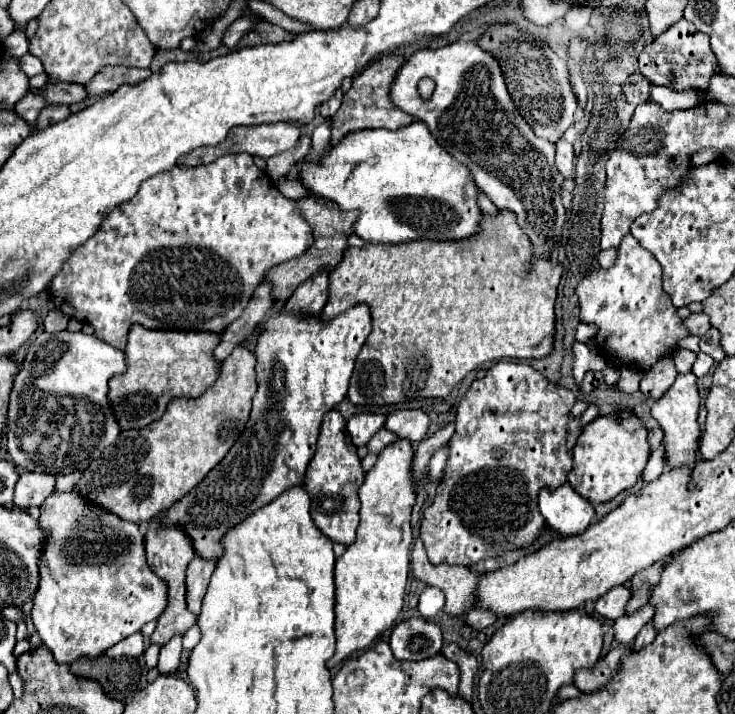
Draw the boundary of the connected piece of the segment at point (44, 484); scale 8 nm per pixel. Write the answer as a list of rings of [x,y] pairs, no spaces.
[[[22,472],[14,490],[14,506],[16,508],[32,508],[40,506],[54,490],[56,478],[42,472]]]

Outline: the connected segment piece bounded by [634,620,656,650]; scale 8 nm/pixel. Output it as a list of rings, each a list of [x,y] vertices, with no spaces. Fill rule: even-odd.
[[[652,620],[638,632],[638,636],[636,636],[636,640],[634,640],[634,650],[642,650],[644,646],[648,646],[650,642],[654,642],[654,638],[656,638],[656,628],[654,628],[654,624],[652,624]]]

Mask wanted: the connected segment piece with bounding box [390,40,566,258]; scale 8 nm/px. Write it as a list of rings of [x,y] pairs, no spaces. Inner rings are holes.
[[[476,40],[452,42],[436,50],[418,50],[398,72],[390,98],[400,110],[426,122],[438,144],[442,144],[456,160],[464,162],[472,170],[478,188],[496,204],[496,208],[510,210],[516,214],[520,228],[532,242],[534,258],[552,258],[556,254],[556,244],[562,240],[566,220],[566,210],[562,206],[560,196],[564,178],[554,162],[556,146],[548,140],[538,138],[526,124],[526,120],[520,116],[518,108],[514,108],[514,100],[510,100],[510,92],[502,76],[502,68],[498,60],[494,60],[494,56],[482,50]],[[424,76],[430,76],[436,82],[436,90],[428,100],[418,94],[418,82]]]

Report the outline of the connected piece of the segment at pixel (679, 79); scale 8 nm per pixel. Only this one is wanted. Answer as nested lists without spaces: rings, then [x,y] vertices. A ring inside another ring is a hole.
[[[682,18],[640,52],[640,72],[654,86],[666,86],[676,92],[686,88],[704,92],[710,84],[710,76],[718,72],[718,60],[708,44],[708,36],[698,32],[694,24]]]

